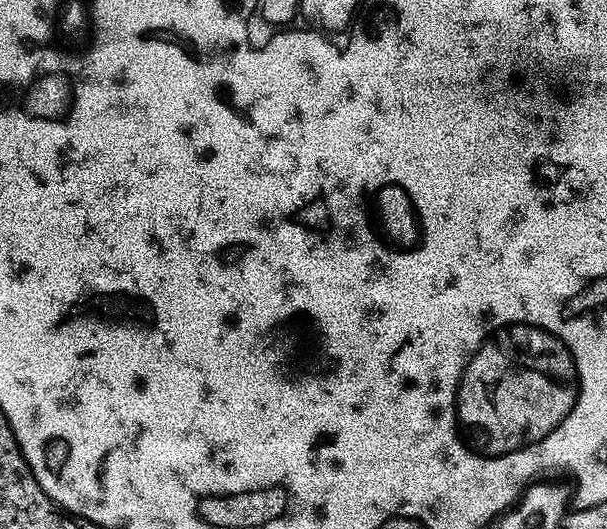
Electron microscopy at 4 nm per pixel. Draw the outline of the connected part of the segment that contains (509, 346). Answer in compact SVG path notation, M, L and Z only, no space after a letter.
M512 318L512 322L500 322L500 326L492 326L492 330L484 330L484 338L472 346L472 354L468 354L468 362L460 366L460 374L456 374L456 390L452 390L452 434L456 434L456 442L460 442L460 450L464 454L472 454L472 458L480 458L480 462L504 462L504 458L516 458L516 454L528 454L528 450L536 450L536 446L544 446L572 414L576 414L576 406L580 406L580 394L584 394L584 378L580 378L580 362L576 362L576 354L572 354L572 346L568 346L568 338L564 334L556 334L556 330L548 330L548 326L540 326L540 322L528 322L528 318Z

